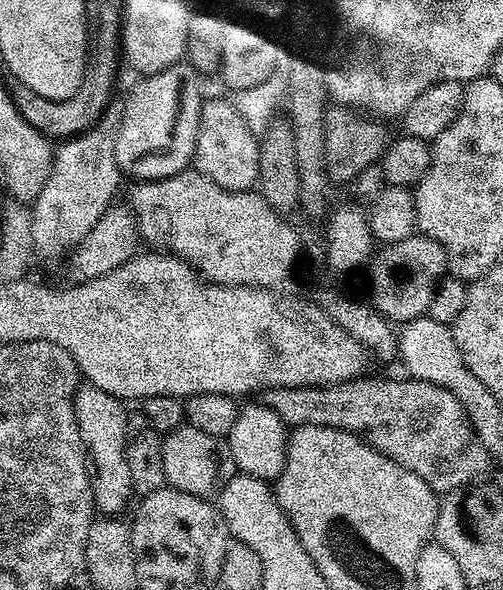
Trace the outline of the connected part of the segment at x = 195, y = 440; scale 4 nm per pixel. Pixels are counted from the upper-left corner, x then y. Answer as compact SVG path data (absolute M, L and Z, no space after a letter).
M183 423L162 436L162 457L166 484L201 500L213 501L236 475L234 459L225 439L204 434L204 430L196 430L188 423Z

